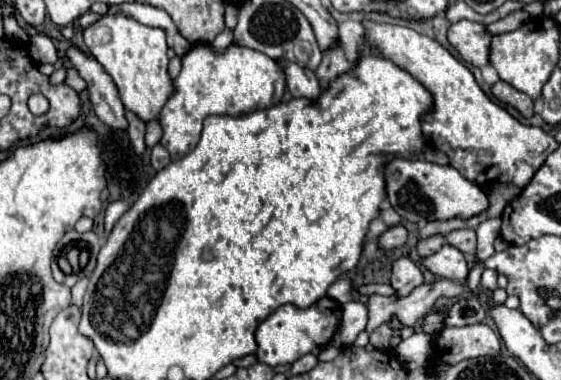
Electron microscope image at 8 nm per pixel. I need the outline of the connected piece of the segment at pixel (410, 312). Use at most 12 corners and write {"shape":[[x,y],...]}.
{"shape":[[453,280],[421,284],[407,296],[369,296],[369,320],[354,346],[397,318],[419,324],[439,296],[459,298],[465,284]]}

